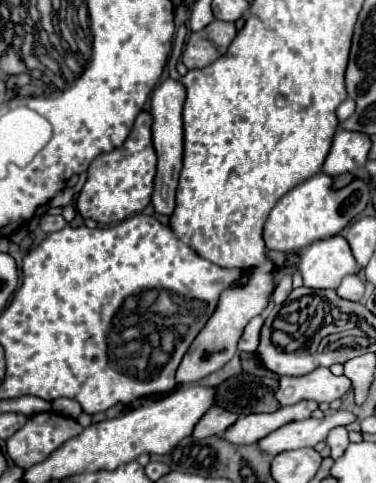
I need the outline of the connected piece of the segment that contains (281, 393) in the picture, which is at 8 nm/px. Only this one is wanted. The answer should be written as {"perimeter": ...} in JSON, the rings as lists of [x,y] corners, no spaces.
{"perimeter":[[[318,367],[302,377],[280,377],[278,383],[272,393],[280,405],[294,405],[302,399],[332,403],[352,389],[352,381],[346,375],[334,375],[328,367]]]}

